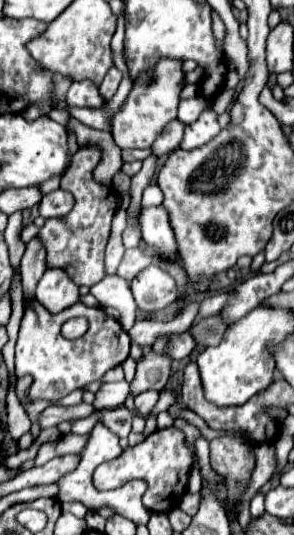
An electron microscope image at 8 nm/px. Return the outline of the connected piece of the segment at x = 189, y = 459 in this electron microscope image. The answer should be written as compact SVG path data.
M171 426L165 430L157 430L151 436L147 436L141 444L133 448L125 448L115 462L105 462L95 470L95 488L97 490L113 490L121 488L129 480L145 480L147 482L147 492L143 496L143 504L151 512L169 512L179 506L185 490L187 490L187 480L189 472L193 468L193 450L185 442L185 434Z

